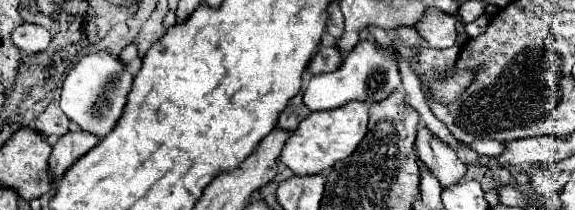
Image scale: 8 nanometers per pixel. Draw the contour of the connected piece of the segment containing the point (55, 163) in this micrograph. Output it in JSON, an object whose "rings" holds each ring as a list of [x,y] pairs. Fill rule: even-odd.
{"rings":[[[68,131],[58,139],[58,143],[52,149],[48,167],[52,173],[54,183],[62,179],[62,175],[80,159],[84,157],[92,147],[98,145],[98,139],[94,135],[88,135],[86,131]]]}

